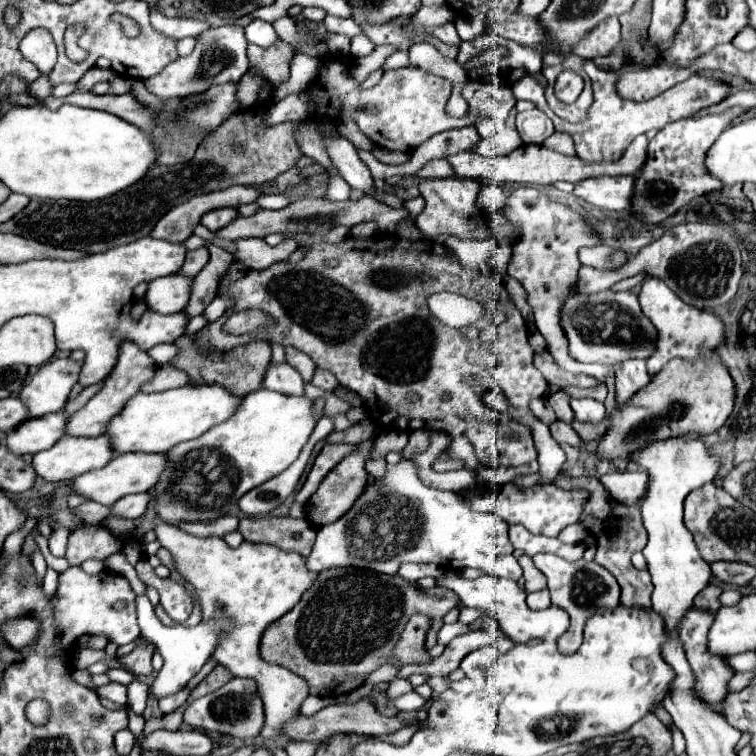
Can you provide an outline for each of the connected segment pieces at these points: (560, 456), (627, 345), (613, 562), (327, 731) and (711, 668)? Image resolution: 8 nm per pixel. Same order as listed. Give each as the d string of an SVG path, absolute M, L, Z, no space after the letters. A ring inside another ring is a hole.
M531 418L529 426L531 426L533 440L535 440L535 444L537 444L537 450L539 450L539 456L537 456L539 476L541 476L541 478L539 478L539 486L545 486L545 484L553 482L555 476L563 470L565 452L563 452L561 446L553 440L547 424Z
M635 292L577 294L563 306L561 326L569 340L569 352L579 362L617 366L625 360L647 360L653 356L653 340L657 340L657 328L643 316Z
M603 490L593 492L589 502L585 504L581 522L591 530L591 534L597 540L597 546L599 546L597 548L597 562L603 568L607 568L615 576L615 580L619 582L619 586L621 586L621 602L625 606L631 606L631 604L649 606L653 592L651 576L647 572L643 572L643 570L637 570L631 564L631 554L637 552L637 550L643 550L645 544L647 544L647 532L645 532L643 522L641 522L641 504L625 506L625 504L615 502Z
M369 696L361 698L355 704L331 704L325 706L323 710L319 710L313 716L297 716L295 720L291 720L285 726L285 736L289 740L323 740L325 736L337 734L337 732L355 732L355 734L367 734L367 736L377 736L377 734L391 734L399 728L403 728L403 720L401 718L385 718L375 710L375 704L371 702Z
M689 608L689 614L683 616L681 626L677 626L677 638L681 638L681 644L685 648L685 656L689 658L689 666L693 668L693 676L697 676L697 692L701 692L701 700L705 700L705 704L709 704L715 712L721 714L721 702L725 700L725 696L729 694L729 680L735 674L731 670L731 666L727 664L727 658L711 654L707 648L707 632L713 626L715 614L705 610L705 608Z

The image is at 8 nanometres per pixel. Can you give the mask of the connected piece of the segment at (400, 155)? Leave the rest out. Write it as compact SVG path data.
M381 147L374 148L372 150L372 153L376 159L387 165L403 164L410 158L409 153L400 151L391 151Z

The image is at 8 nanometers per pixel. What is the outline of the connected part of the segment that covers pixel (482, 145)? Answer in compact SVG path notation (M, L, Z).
M505 128L505 132L499 132L493 138L479 140L475 152L483 154L483 156L507 156L513 150L517 150L521 144L523 144L523 140L521 140L519 132L515 128Z

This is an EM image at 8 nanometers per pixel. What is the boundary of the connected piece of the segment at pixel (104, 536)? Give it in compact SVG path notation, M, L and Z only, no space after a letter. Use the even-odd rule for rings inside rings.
M81 526L69 534L67 544L67 560L71 566L79 566L85 560L99 560L99 550L103 550L103 560L111 554L119 552L123 542L113 536L103 526Z

